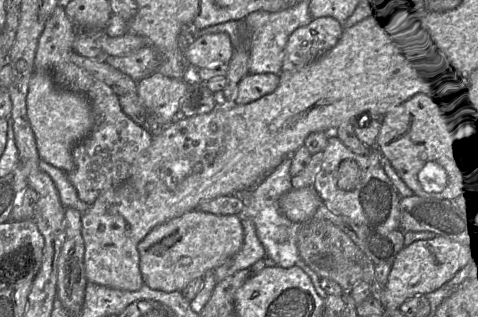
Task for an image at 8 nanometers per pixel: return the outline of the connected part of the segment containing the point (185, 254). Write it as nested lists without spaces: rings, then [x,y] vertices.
[[[195,209],[184,213],[183,215],[173,218],[165,223],[162,223],[155,228],[153,228],[141,242],[138,244],[138,251],[140,254],[140,268],[142,275],[144,276],[144,281],[147,285],[154,289],[165,290],[167,292],[180,290],[182,291],[190,282],[198,278],[203,278],[206,272],[214,270],[226,260],[235,255],[242,247],[244,239],[244,230],[242,226],[242,218],[240,214],[214,214],[203,212],[199,209]]]

